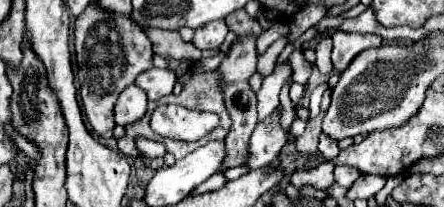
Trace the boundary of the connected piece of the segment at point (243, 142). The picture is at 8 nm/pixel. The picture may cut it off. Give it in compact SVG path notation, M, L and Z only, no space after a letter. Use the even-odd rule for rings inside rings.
M243 34L237 36L237 42L231 46L227 58L219 66L221 76L223 76L223 94L225 94L225 104L229 110L229 116L233 120L231 132L227 134L225 140L225 160L221 164L219 172L225 172L227 168L241 166L245 162L245 148L249 142L249 134L255 128L255 118L257 118L257 98L253 90L249 88L249 78L257 70L257 48L255 48L255 34Z

